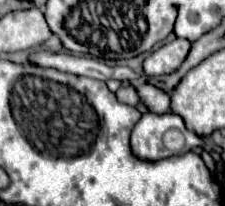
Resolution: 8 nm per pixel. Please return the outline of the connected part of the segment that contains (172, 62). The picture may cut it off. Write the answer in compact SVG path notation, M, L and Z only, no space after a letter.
M173 39L169 43L165 43L163 47L153 51L145 59L145 63L143 63L145 73L151 77L159 77L159 75L169 75L169 73L177 71L179 65L185 61L189 49L191 49L191 43L187 39Z

